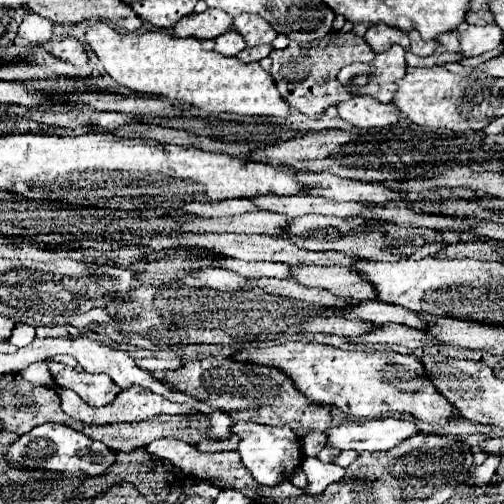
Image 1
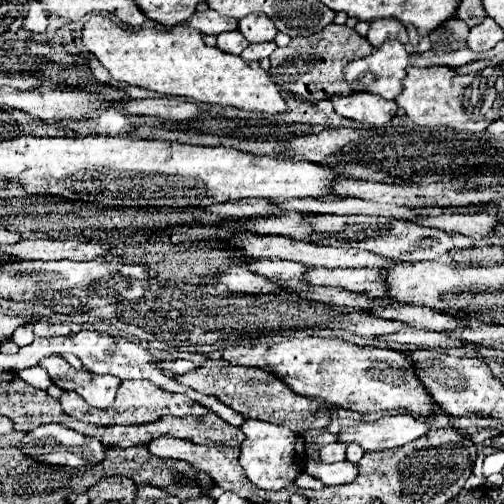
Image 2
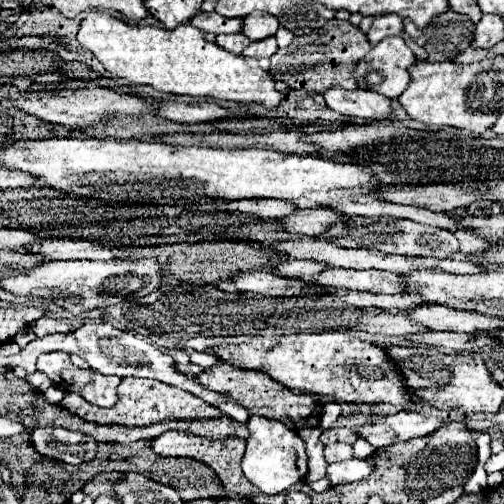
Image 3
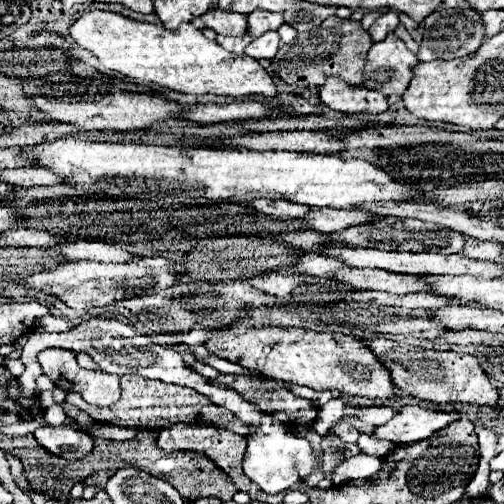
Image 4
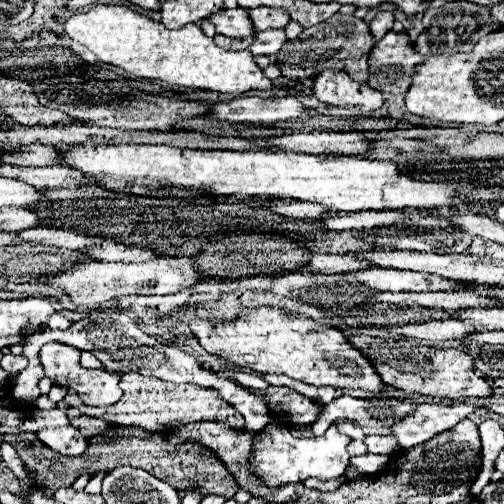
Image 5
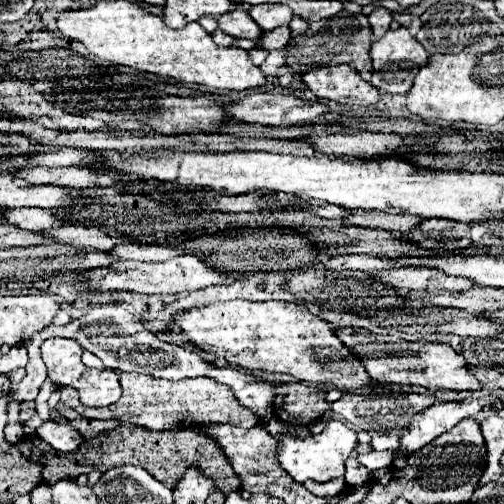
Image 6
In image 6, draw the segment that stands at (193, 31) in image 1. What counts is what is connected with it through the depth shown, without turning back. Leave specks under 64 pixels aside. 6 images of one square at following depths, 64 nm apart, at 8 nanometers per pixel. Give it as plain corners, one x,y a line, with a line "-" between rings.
244,6
236,8
234,12
228,12
228,14
222,14
218,18
218,28
224,30
226,34
234,36
234,38
248,38
248,40
258,40
262,28
250,18
248,10

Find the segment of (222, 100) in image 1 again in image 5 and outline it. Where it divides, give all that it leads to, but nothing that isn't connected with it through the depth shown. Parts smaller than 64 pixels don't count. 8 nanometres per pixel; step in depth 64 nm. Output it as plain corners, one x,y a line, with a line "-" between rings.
98,4
88,12
74,14
64,22
64,32
92,50
100,62
124,68
138,78
160,78
166,84
184,88
218,90
240,96
252,88
270,90
272,82
262,74
248,50
232,52
214,44
198,24
186,24
180,30
168,30
162,22
134,12
124,4

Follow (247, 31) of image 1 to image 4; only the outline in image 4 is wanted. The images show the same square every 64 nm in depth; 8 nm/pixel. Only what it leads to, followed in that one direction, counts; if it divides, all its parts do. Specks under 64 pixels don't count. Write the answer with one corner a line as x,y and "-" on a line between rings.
254,10
248,14
248,34
252,38
256,38
268,30
278,30
282,24
284,24
284,18
278,12

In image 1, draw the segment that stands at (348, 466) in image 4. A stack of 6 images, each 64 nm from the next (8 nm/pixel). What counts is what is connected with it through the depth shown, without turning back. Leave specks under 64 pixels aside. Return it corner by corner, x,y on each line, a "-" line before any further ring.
306,457
302,462
302,470
304,471
308,482
306,492
310,494
322,494
322,488
326,488
332,482
340,482
346,476
346,468
338,466
338,464
324,464
316,457

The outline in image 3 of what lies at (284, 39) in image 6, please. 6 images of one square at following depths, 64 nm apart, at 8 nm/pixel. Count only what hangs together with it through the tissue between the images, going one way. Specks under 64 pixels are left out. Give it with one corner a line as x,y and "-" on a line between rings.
268,36
264,40
256,40
252,42
248,48
244,48
244,56
252,56
252,58
270,58
274,52
278,50
278,44
276,44
276,38
274,36

